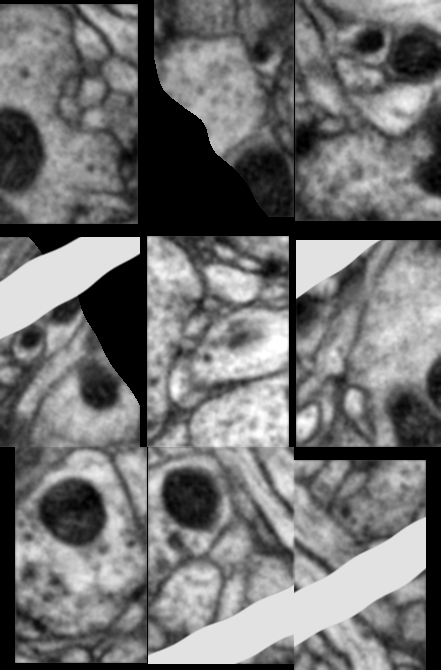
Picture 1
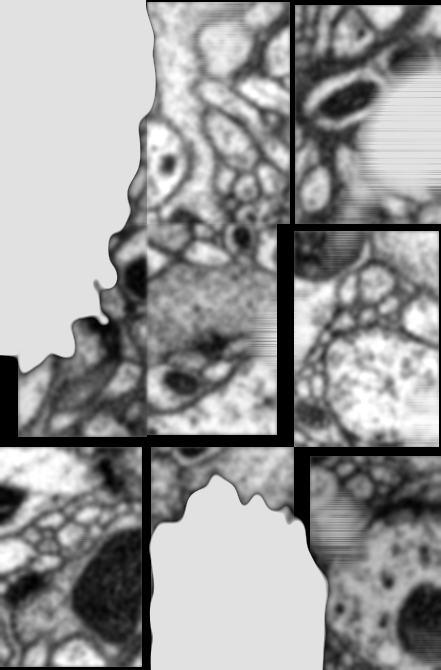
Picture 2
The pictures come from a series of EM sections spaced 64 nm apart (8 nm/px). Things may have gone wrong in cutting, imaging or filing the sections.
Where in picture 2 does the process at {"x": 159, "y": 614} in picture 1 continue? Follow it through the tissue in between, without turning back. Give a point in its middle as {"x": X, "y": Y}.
{"x": 426, "y": 318}

